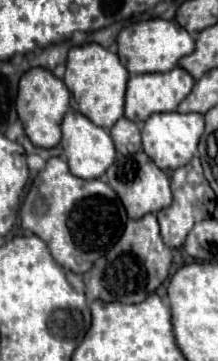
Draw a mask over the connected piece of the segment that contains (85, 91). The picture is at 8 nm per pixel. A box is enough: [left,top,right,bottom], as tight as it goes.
[63,42,129,128]

